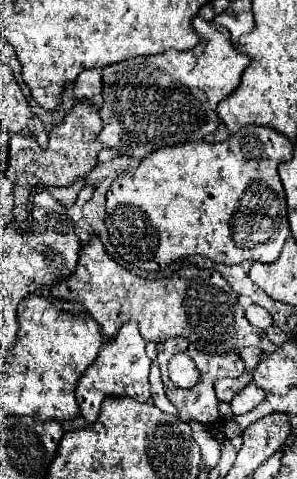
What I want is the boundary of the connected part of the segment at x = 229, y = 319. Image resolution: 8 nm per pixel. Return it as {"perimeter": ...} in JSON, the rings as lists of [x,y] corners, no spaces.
{"perimeter":[[[90,234],[88,244],[82,246],[74,274],[50,290],[56,298],[80,302],[84,312],[102,326],[106,338],[112,338],[126,320],[138,322],[144,340],[162,342],[172,336],[184,336],[194,342],[198,350],[218,354],[244,346],[258,346],[260,338],[266,336],[266,332],[246,320],[242,308],[236,304],[236,292],[220,272],[186,262],[182,270],[166,278],[148,280],[120,266],[106,252],[96,234]]]}

